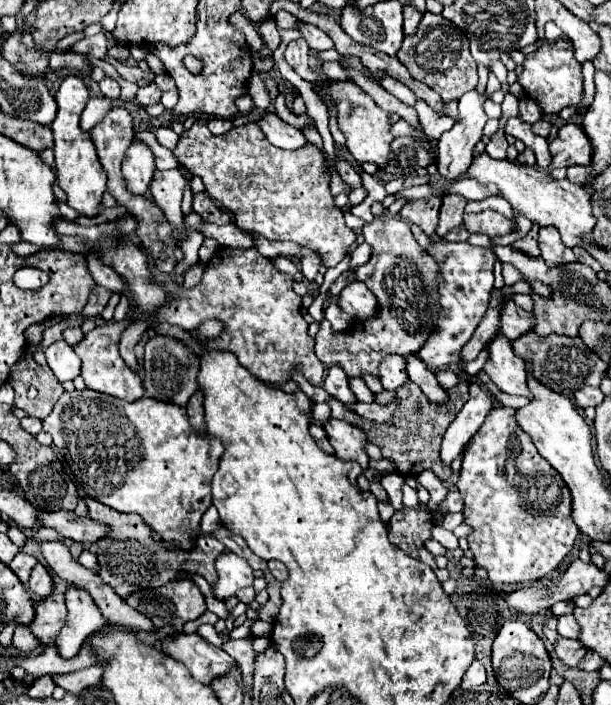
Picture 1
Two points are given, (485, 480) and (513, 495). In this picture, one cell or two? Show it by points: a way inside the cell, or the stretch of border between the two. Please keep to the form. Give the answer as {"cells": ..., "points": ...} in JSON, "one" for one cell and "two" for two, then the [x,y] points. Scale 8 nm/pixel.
{"cells":"one","points":[[500,484]]}

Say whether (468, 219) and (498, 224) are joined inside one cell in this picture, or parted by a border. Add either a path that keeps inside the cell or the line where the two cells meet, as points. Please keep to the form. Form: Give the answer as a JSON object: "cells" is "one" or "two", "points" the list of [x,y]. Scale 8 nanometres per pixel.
{"cells":"one","points":[[485,218]]}

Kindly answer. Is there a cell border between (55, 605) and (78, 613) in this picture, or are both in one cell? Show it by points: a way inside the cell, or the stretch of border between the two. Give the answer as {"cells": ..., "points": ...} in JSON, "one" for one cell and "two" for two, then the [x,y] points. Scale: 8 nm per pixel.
{"cells":"two","points":[[55,645],[58,638],[58,633],[63,629],[68,614],[64,594]]}

